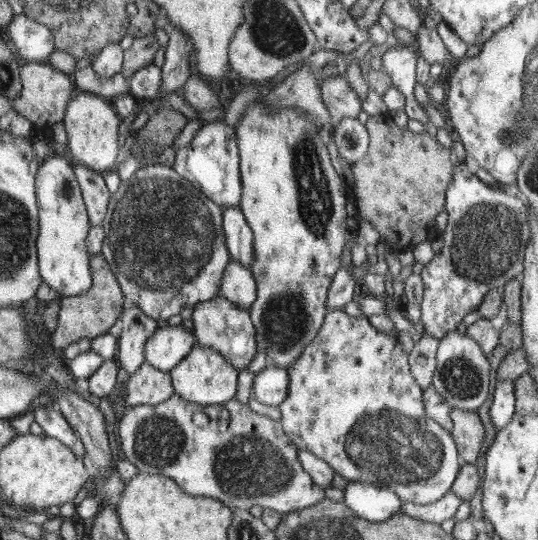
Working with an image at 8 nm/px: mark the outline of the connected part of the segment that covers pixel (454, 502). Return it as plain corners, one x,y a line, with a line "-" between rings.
453,492
446,493
439,501
428,505
419,505
411,501
403,501
401,512
413,519
441,524
445,520
455,519
455,514
462,504
462,499

